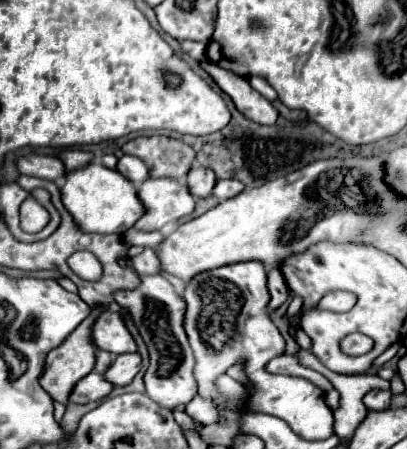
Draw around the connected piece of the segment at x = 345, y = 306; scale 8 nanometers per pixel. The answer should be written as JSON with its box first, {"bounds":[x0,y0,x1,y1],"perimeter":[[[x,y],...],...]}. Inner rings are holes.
{"bounds":[316,291,356,311],"perimeter":[[[332,291],[328,295],[324,295],[316,309],[324,309],[324,311],[348,311],[352,305],[356,303],[356,297],[352,293],[346,291]]]}

